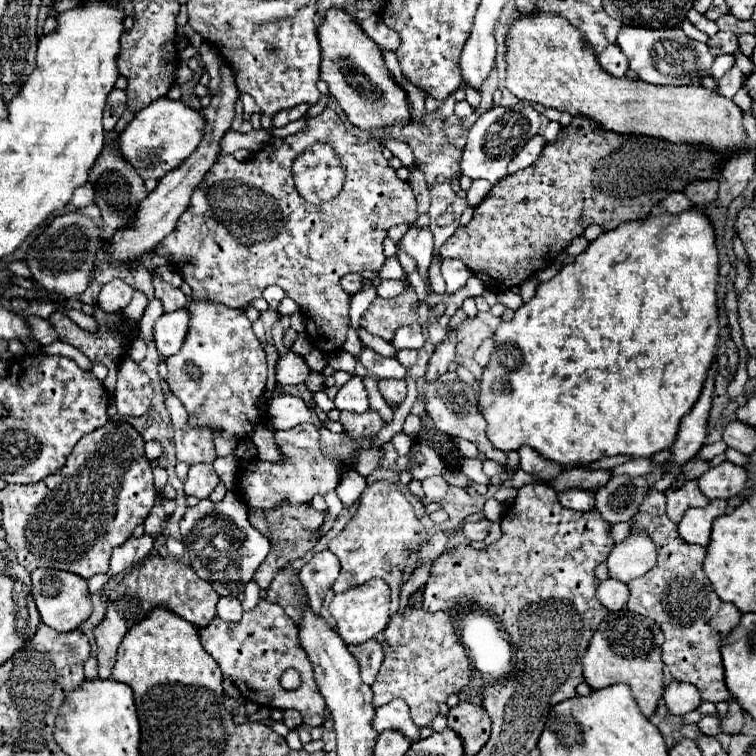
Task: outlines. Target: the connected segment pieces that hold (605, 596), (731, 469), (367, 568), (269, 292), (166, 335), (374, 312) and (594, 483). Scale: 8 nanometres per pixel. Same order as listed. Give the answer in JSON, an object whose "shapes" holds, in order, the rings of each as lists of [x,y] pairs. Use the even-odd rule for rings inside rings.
{"shapes":[[[[606,578],[598,584],[596,598],[608,608],[608,610],[622,610],[628,602],[628,586],[624,582],[616,582],[616,578]]],[[[722,462],[698,478],[698,486],[708,500],[728,500],[746,484],[746,470],[732,462]]],[[[386,480],[368,484],[368,488],[360,496],[360,508],[356,516],[328,544],[328,548],[338,556],[342,566],[340,576],[332,586],[334,592],[346,592],[372,578],[382,578],[390,586],[390,617],[394,616],[399,610],[400,590],[404,584],[404,570],[408,566],[408,558],[422,546],[426,538],[428,534],[416,518],[412,504],[396,488],[396,484]]],[[[268,286],[268,288],[264,290],[264,294],[262,294],[262,298],[264,298],[264,300],[268,302],[268,306],[274,308],[274,310],[276,310],[278,302],[282,300],[282,296],[284,296],[284,292],[280,290],[280,286]]],[[[182,308],[178,312],[162,314],[154,326],[154,338],[156,348],[162,356],[172,356],[182,348],[182,340],[186,338],[188,330],[188,308]]],[[[406,286],[402,294],[390,300],[376,296],[360,318],[360,326],[364,326],[370,334],[390,342],[400,326],[408,326],[418,320],[418,314],[414,310],[416,302],[418,298],[412,286]]],[[[570,468],[562,472],[562,478],[558,478],[558,482],[550,482],[550,486],[558,492],[558,490],[572,490],[572,488],[580,488],[580,490],[598,490],[602,488],[606,482],[610,480],[610,472],[608,470],[586,470],[586,468]]]]}

